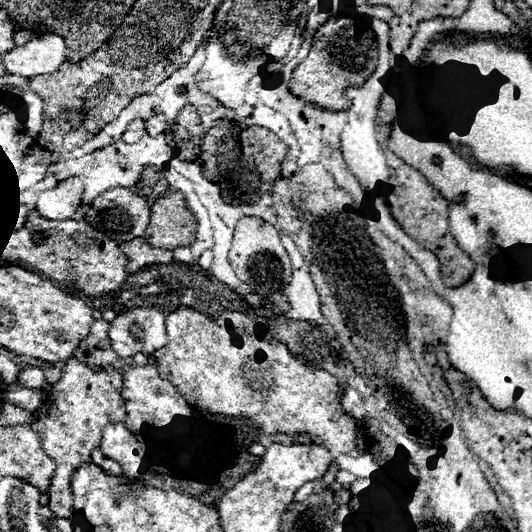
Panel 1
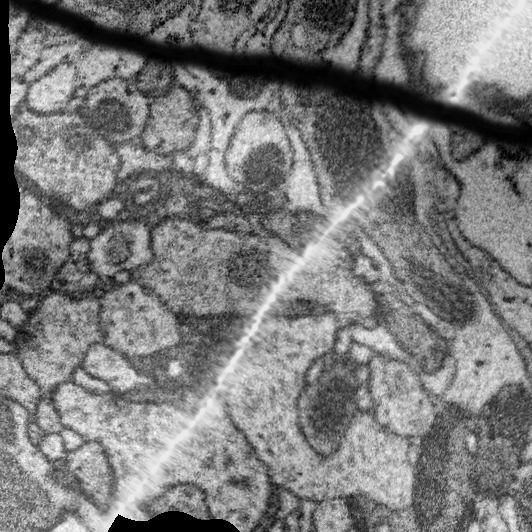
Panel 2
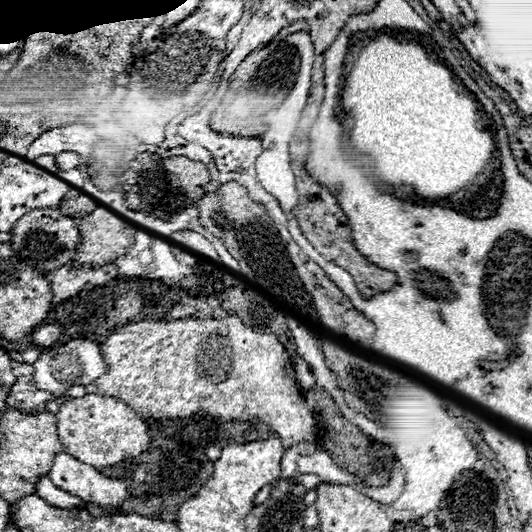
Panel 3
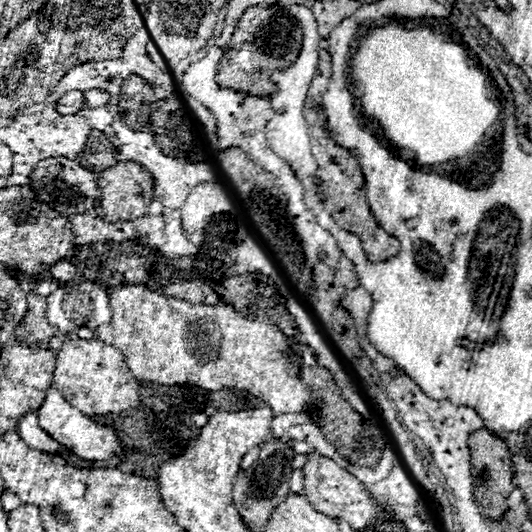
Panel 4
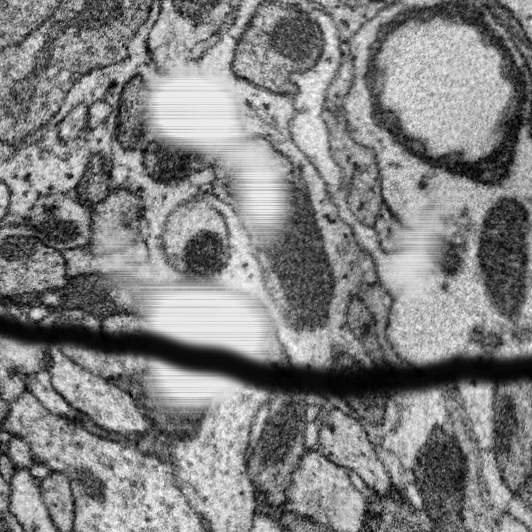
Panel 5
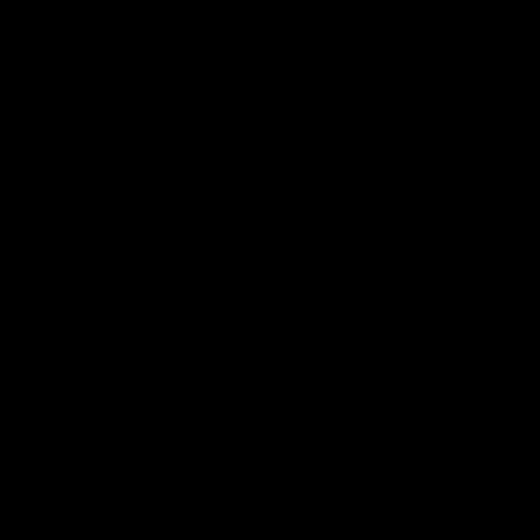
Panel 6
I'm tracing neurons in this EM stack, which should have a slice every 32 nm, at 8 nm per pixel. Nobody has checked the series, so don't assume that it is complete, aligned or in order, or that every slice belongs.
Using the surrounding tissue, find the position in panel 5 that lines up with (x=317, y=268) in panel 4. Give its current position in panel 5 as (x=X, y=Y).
(x=337, y=265)

